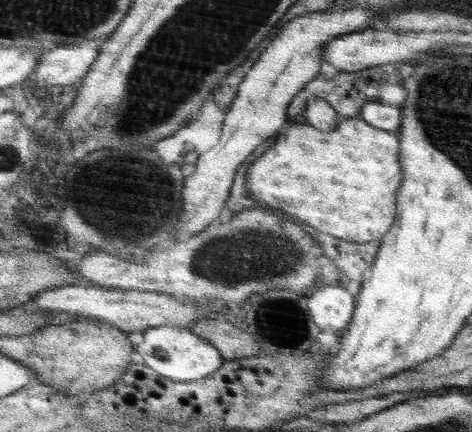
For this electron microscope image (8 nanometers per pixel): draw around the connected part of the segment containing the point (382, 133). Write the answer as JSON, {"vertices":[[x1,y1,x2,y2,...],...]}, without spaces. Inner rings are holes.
{"vertices":[[348,118,342,119,342,122,339,123,332,131,318,131,318,129,314,129,314,127,308,125,294,125,295,122,290,122,290,129,284,134,276,134,280,135,278,137,278,141,262,155,262,157,258,157,256,161,254,161,254,167,250,167,250,171,248,171,248,167,246,168,246,186,250,188,250,194,252,194,252,205,256,205,256,201,258,201,258,205,270,205,270,207,276,207,276,209,282,209,282,211,286,211,288,215,294,215,298,221,304,221,304,223,308,223,308,225,312,225,314,229,318,229,318,231,324,231,324,233,330,233,330,235,334,235,334,237,340,237,340,239,358,242,358,243,366,243,370,241,381,241,384,236,390,231,392,227,392,223,394,223,394,219,396,219,396,191,398,191,398,187,400,187,400,183,402,183,402,179,404,179,404,172,402,172,402,166,400,166,400,160,398,160,398,133,397,131,389,132,385,129,378,129,376,126,369,125,366,121,363,121,361,118]]}

